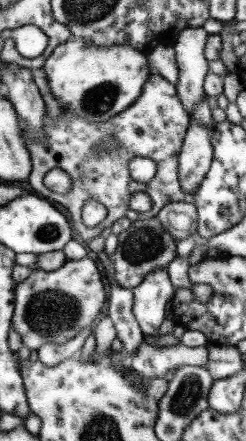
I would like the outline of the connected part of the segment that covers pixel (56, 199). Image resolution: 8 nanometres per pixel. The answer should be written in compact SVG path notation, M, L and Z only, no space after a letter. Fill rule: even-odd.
M152 71L150 79L146 79L140 97L126 111L108 119L106 123L88 123L78 117L72 117L72 111L64 111L64 109L62 109L58 121L54 123L44 113L44 137L42 137L42 141L36 141L36 139L28 137L26 123L20 119L20 115L16 115L16 121L18 121L16 123L18 133L20 133L24 147L28 149L28 155L30 155L30 177L26 181L28 191L36 193L38 197L42 197L46 201L62 205L70 215L72 231L76 231L76 235L86 243L90 239L94 239L96 235L106 235L108 229L122 217L128 217L130 221L152 219L158 215L158 211L166 203L188 201L186 191L182 191L180 183L178 183L178 153L184 145L190 117L182 109L182 103L176 97L176 87L170 81L166 81L162 75L158 75L156 71ZM110 133L118 139L120 147L112 153L96 153L94 145L106 137L112 137ZM40 143L44 143L44 145L40 145ZM134 157L148 157L156 163L156 175L146 185L138 183L130 177L128 163ZM52 169L62 169L70 175L72 189L68 193L54 193L52 189L48 189L44 185L44 175ZM136 191L142 191L152 199L150 211L138 213L138 211L130 209L128 199ZM90 199L102 203L108 211L106 219L102 219L102 223L92 229L82 223L82 207Z

